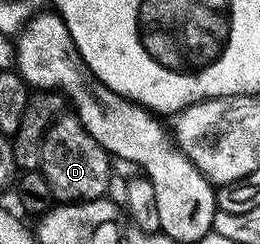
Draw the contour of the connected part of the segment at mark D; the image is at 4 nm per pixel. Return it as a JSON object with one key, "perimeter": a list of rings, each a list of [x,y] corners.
{"perimeter":[[[64,113],[49,125],[44,134],[38,170],[45,177],[53,200],[61,204],[79,203],[86,199],[102,199],[109,194],[108,162],[108,152],[94,141],[94,137],[90,137],[90,133],[86,133],[75,114]]]}

